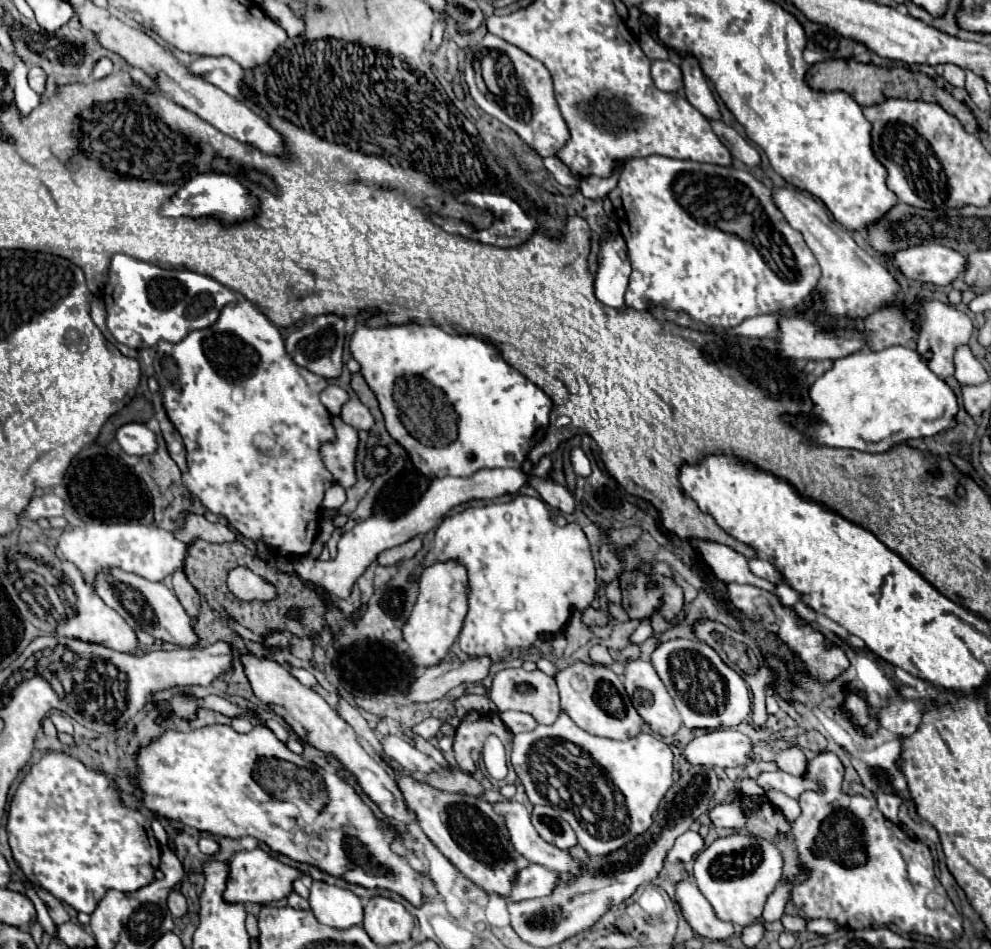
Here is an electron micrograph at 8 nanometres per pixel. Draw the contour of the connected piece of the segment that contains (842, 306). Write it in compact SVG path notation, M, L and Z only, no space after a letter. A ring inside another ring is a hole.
M775 187L773 201L787 223L797 229L821 265L817 293L825 293L827 311L839 317L867 317L887 303L899 303L899 283L869 253L865 253L851 235L829 217L825 205L797 187Z

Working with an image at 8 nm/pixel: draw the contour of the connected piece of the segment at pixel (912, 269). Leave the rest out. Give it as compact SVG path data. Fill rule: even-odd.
M917 245L893 255L897 269L923 285L949 285L965 269L965 255L943 245Z

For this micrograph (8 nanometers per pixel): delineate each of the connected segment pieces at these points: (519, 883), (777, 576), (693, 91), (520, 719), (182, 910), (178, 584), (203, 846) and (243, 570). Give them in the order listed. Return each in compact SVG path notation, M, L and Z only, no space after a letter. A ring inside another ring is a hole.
M527 865L517 873L513 893L505 897L507 901L523 901L523 899L535 899L535 897L547 897L553 893L553 889L561 883L559 875L551 869L545 869L543 865Z
M761 557L751 559L751 561L749 561L749 567L751 567L751 571L753 571L757 577L763 577L763 579L775 583L775 585L779 585L779 583L785 581L785 579L781 577L781 573L777 573L777 569L773 569L773 565L771 565L769 561L761 559Z
M685 57L681 61L681 73L683 73L683 87L685 87L687 101L697 111L701 111L707 119L719 119L719 107L713 99L713 93L705 81L699 63L691 57Z
M505 711L499 715L503 719L503 723L513 731L513 733L523 733L523 731L533 731L539 723L535 721L535 717L529 717L529 713L521 713L521 711Z
M173 889L169 893L169 899L167 899L167 905L169 905L169 911L173 917L181 917L187 913L187 903L185 903L185 897L181 895L181 891Z
M177 569L173 573L173 589L177 593L179 603L185 607L185 611L189 613L189 617L199 617L201 613L201 603L199 603L199 593L193 589L193 585L189 583L189 579L185 577L183 569Z
M201 837L199 839L199 849L201 849L201 853L205 853L205 855L217 855L219 853L219 843L215 841L215 839L209 839L209 837Z
M235 567L231 569L227 577L229 591L241 601L271 601L277 595L277 589L269 585L261 575L253 573L247 567Z

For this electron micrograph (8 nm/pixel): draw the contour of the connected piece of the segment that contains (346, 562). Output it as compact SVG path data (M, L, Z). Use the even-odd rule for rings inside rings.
M549 455L541 457L531 471L523 469L481 469L473 477L459 479L459 477L443 477L435 479L427 493L421 497L421 501L411 507L405 515L391 519L391 517L371 517L363 523L357 523L353 529L341 535L339 539L339 553L331 561L319 561L319 559L307 559L307 557L295 557L293 567L295 571L313 583L315 587L323 587L333 597L347 597L357 577L375 561L375 557L391 547L397 547L417 535L425 535L427 531L435 529L439 521L457 505L469 503L473 499L497 499L503 495L515 495L521 491L521 487L529 485L529 477L549 477L553 471L553 463Z

